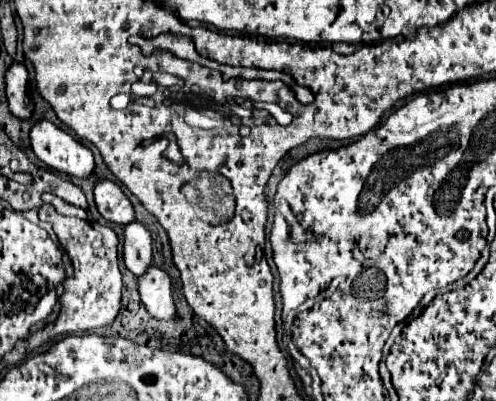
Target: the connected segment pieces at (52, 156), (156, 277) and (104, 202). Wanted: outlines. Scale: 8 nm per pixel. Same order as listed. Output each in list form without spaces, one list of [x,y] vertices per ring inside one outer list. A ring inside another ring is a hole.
[[[41,119],[31,127],[29,139],[37,159],[57,171],[87,177],[95,169],[93,153],[47,119]]]
[[[151,263],[151,267],[147,267],[147,275],[137,277],[137,283],[139,283],[141,301],[155,319],[173,319],[175,317],[171,281],[163,269],[159,269],[155,263]]]
[[[99,179],[95,183],[93,195],[95,195],[95,203],[103,219],[119,223],[119,225],[127,225],[135,221],[133,207],[117,183],[109,179]]]

